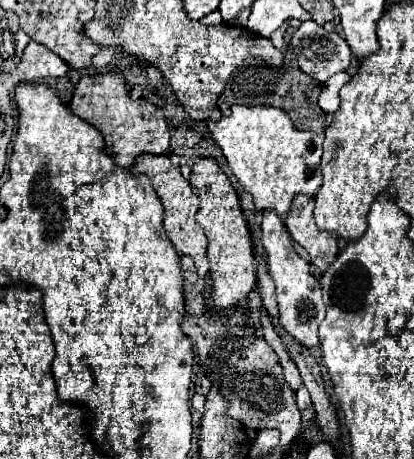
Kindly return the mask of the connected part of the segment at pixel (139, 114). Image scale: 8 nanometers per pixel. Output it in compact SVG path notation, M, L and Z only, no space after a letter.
M107 72L107 74L95 74L95 76L83 76L77 86L75 86L75 94L73 94L73 114L77 114L79 118L83 118L85 122L93 124L95 128L101 130L103 138L105 138L105 150L113 156L115 164L123 166L123 168L131 168L135 164L135 158L139 154L167 154L169 152L169 128L163 116L163 110L157 108L151 102L145 100L137 100L133 102L129 98L129 90L127 90L127 82L125 76L121 72Z

